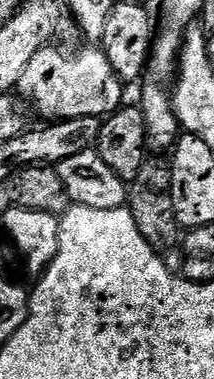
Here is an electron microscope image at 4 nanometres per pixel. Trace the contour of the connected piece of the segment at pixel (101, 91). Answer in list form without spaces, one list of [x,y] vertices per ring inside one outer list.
[[[47,45],[32,57],[24,77],[20,77],[16,88],[23,100],[31,99],[34,107],[46,121],[57,121],[80,117],[109,117],[123,106],[122,79],[112,69],[105,50],[98,45],[86,45],[79,51],[61,51],[55,45]]]

